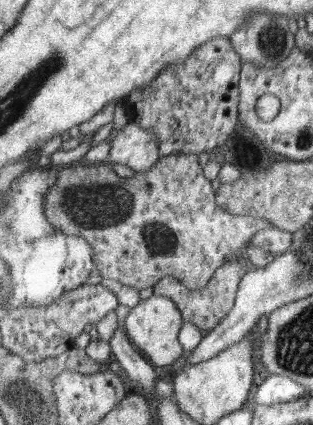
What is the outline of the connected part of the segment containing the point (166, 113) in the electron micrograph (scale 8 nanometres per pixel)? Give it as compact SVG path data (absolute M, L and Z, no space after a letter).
M218 36L212 38L205 45L194 49L192 55L188 55L180 63L170 63L157 78L145 88L138 88L129 94L123 104L125 114L129 121L138 123L146 130L151 130L159 136L162 156L170 156L176 153L196 154L208 153L214 156L214 148L224 144L230 135L234 134L234 128L238 124L240 109L240 80L243 70L243 61L236 51L231 37Z

